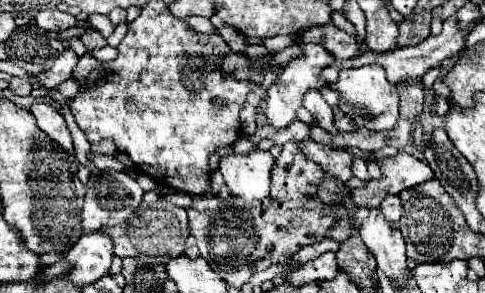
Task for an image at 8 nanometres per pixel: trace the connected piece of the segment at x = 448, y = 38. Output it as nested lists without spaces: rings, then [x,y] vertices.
[[[447,18],[447,22],[443,22],[443,30],[441,30],[441,34],[437,34],[437,36],[429,36],[425,42],[421,42],[421,44],[415,44],[415,46],[405,46],[405,48],[397,48],[397,50],[389,50],[387,54],[373,54],[371,50],[365,50],[361,56],[355,56],[355,58],[351,58],[351,60],[335,60],[329,68],[325,68],[323,70],[323,80],[325,80],[325,84],[333,84],[335,80],[337,80],[337,72],[341,70],[341,68],[351,68],[351,66],[365,66],[365,64],[379,64],[379,66],[383,66],[383,70],[385,70],[385,74],[387,74],[387,80],[391,82],[391,84],[399,84],[403,78],[421,78],[427,70],[431,70],[431,68],[437,68],[445,58],[449,58],[449,56],[453,56],[453,54],[457,54],[459,50],[463,50],[465,48],[465,34],[467,34],[469,30],[459,30],[457,28],[457,18]]]

